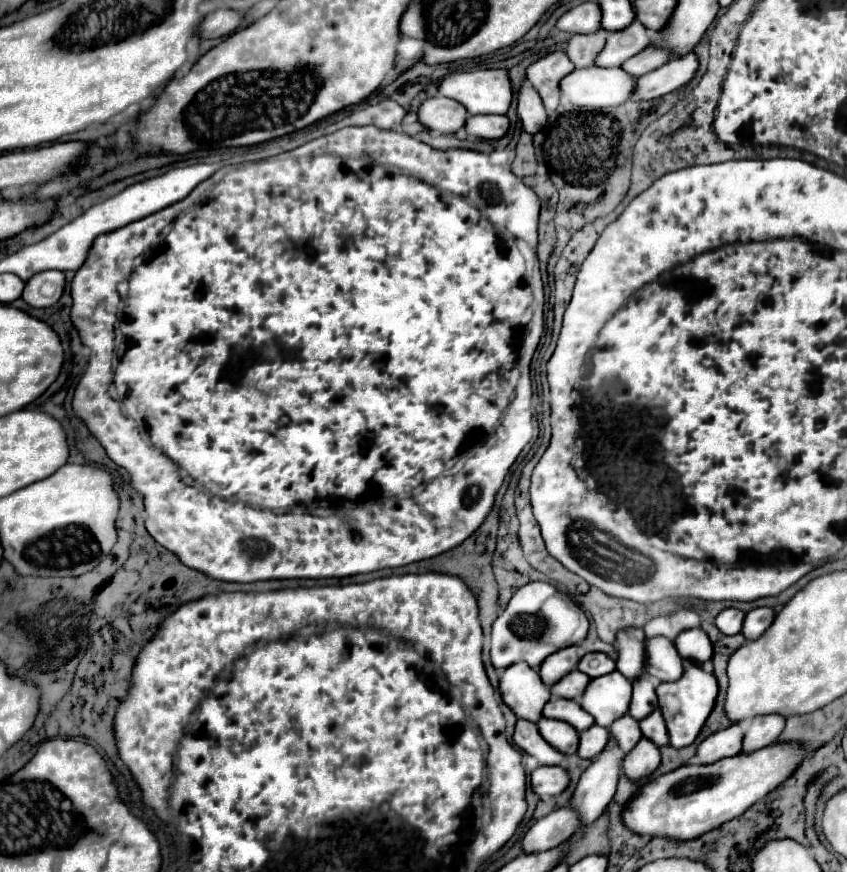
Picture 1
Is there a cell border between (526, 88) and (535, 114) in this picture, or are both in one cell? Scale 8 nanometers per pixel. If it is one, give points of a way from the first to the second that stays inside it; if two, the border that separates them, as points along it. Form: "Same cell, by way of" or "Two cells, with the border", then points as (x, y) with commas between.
Same cell, by way of (532, 101)

